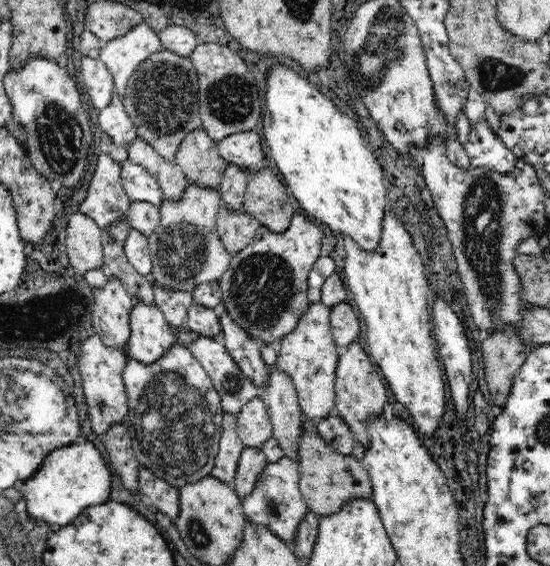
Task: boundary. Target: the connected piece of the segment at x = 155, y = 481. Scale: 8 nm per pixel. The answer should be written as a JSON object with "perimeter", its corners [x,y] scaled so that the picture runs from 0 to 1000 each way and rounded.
{"perimeter":[[[256,825],[253,834],[251,853],[256,875],[267,887],[284,894],[315,920],[324,915],[327,906],[324,860],[311,859],[262,825]]]}

